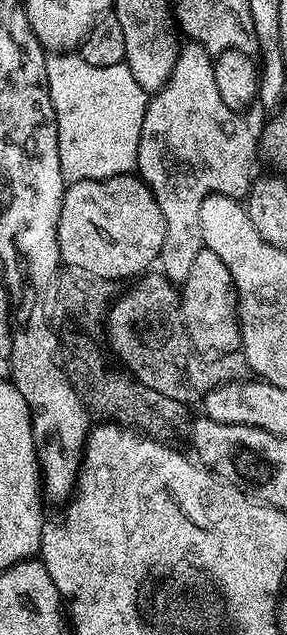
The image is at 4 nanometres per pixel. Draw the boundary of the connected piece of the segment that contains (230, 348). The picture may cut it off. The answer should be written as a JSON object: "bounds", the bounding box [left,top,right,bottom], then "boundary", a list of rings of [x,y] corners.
{"bounds":[178,248,241,357],"boundary":[[[201,248],[198,258],[194,258],[190,274],[182,281],[178,307],[184,318],[188,340],[197,353],[218,357],[225,356],[228,352],[241,351],[240,314],[234,278],[230,278],[226,262],[222,262],[222,258],[218,258],[218,254],[214,254],[209,248]]]}

